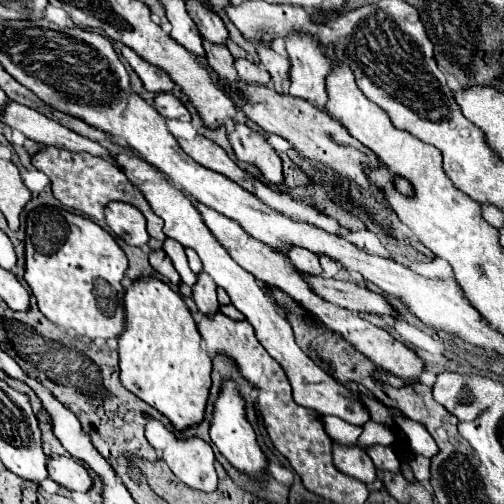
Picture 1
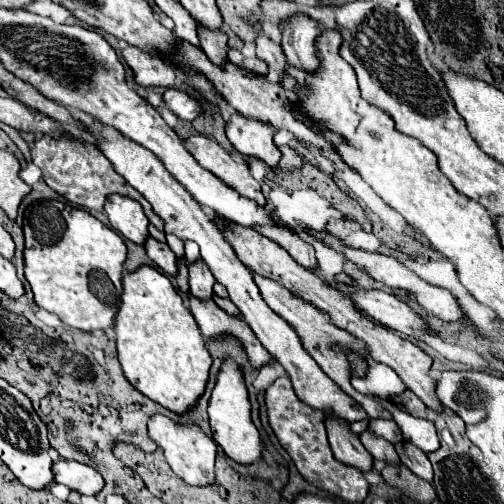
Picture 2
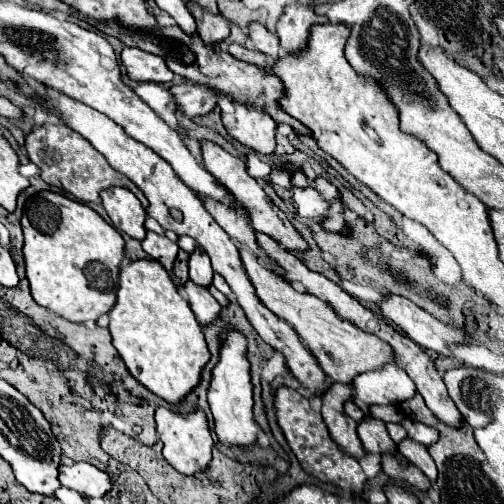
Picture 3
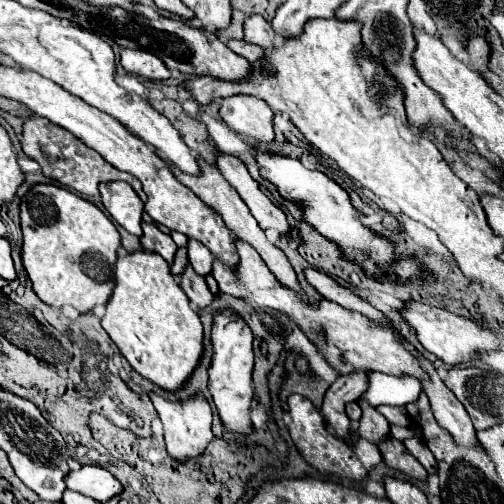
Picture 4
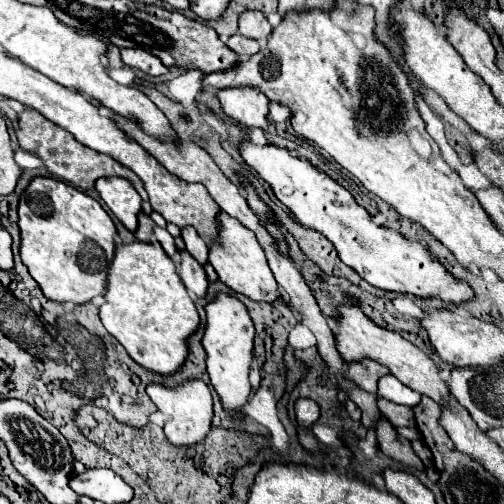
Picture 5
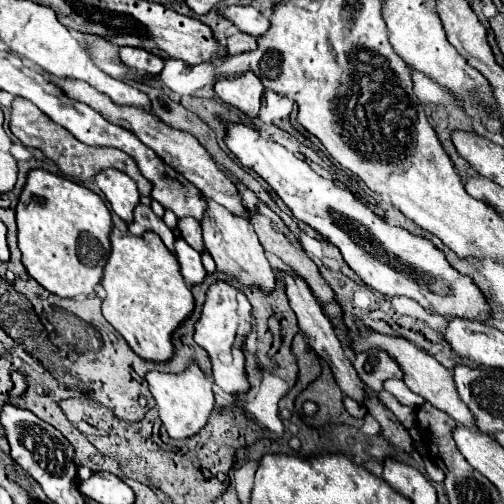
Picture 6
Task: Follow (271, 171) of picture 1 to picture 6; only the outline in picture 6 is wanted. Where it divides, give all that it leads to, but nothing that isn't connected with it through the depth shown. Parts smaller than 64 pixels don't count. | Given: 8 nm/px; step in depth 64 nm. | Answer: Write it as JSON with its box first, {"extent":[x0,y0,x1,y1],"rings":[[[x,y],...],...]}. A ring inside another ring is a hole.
{"extent":[214,74,264,120],"rings":[[[244,74],[236,80],[220,80],[216,82],[214,90],[224,104],[230,104],[250,120],[258,118],[260,104],[264,98],[264,86],[256,76]]]}

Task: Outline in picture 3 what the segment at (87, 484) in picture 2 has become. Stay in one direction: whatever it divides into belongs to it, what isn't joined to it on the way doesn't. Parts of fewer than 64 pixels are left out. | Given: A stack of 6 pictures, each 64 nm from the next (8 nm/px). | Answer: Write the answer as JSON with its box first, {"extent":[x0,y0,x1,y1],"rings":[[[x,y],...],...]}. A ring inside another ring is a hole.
{"extent":[58,462,112,498],"rings":[[[74,462],[72,466],[60,464],[58,470],[60,470],[60,474],[58,474],[60,484],[66,488],[72,488],[84,496],[102,498],[112,488],[108,474],[94,468],[92,464],[86,464],[86,462]]]}

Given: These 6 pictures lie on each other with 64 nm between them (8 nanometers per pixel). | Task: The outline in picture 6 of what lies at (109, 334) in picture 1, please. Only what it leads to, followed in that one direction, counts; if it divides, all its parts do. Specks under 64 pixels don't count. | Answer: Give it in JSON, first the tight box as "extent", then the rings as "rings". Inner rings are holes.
{"extent":[16,170,112,298],"rings":[[[32,170],[28,174],[28,182],[20,194],[20,202],[16,206],[16,222],[18,222],[18,248],[22,252],[22,262],[28,274],[44,286],[50,294],[60,298],[76,298],[78,294],[92,296],[96,286],[102,282],[102,272],[110,254],[110,232],[112,232],[112,218],[104,204],[104,200],[90,192],[88,188],[70,182],[68,178]]]}

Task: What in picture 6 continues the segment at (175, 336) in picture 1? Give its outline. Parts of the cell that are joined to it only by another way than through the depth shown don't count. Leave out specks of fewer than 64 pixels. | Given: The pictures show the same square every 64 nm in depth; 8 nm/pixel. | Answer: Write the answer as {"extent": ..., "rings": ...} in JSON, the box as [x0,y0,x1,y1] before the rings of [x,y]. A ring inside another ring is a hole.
{"extent":[102,232,194,364],"rings":[[[152,232],[140,238],[132,234],[112,234],[110,240],[112,252],[102,276],[102,286],[106,290],[102,316],[126,340],[136,356],[154,364],[166,364],[176,354],[172,334],[190,320],[194,312],[194,296],[178,270],[178,260]]]}

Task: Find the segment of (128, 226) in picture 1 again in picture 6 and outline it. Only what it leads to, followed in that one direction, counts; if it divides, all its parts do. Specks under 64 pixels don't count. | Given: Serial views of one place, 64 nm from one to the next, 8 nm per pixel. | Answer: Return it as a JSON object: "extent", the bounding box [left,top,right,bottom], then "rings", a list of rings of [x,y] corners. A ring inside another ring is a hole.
{"extent":[96,168,140,224],"rings":[[[112,168],[100,172],[96,178],[98,188],[102,190],[104,198],[110,202],[112,210],[126,222],[132,224],[134,220],[134,208],[140,202],[140,194],[136,190],[136,184],[130,176],[124,172],[116,172]]]}

